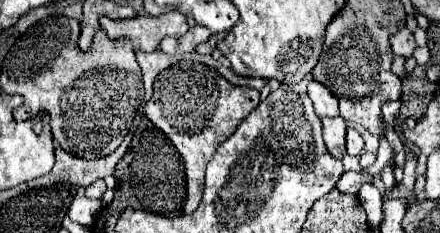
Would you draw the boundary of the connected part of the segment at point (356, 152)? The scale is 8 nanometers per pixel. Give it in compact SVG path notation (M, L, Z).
M348 126L348 132L346 132L346 150L350 156L360 156L364 148L364 140L362 140L362 134L360 130L356 130L354 126Z

